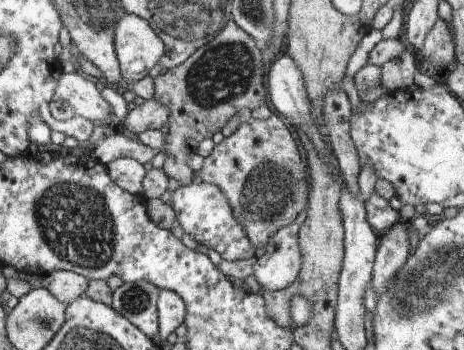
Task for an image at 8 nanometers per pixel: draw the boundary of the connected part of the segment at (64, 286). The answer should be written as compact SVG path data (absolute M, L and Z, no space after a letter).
M55 270L40 276L40 280L42 287L50 290L65 305L85 294L89 283L85 276L71 270Z

